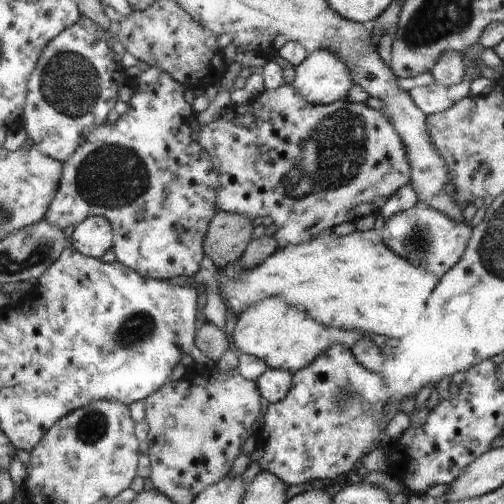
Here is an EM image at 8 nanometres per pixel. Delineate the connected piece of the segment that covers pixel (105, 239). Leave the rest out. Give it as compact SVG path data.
M88 216L74 228L69 240L72 240L71 246L84 256L100 259L114 246L114 226L103 216Z

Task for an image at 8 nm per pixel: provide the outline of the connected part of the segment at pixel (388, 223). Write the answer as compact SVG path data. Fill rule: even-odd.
M417 206L408 210L400 211L385 220L380 231L383 240L392 252L404 257L404 260L411 261L416 268L423 268L431 272L438 280L447 274L460 259L463 258L470 242L470 228L466 222L452 220L439 209L428 206Z

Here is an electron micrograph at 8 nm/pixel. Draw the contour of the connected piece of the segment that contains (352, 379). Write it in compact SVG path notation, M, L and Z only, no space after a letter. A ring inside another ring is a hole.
M336 344L307 367L293 374L290 392L277 403L270 403L257 435L257 446L249 456L251 463L258 463L261 471L272 472L288 486L301 485L308 480L326 480L346 474L356 460L368 452L376 442L382 444L387 424L383 421L384 400L388 384L379 373L366 370L352 356L350 348Z

